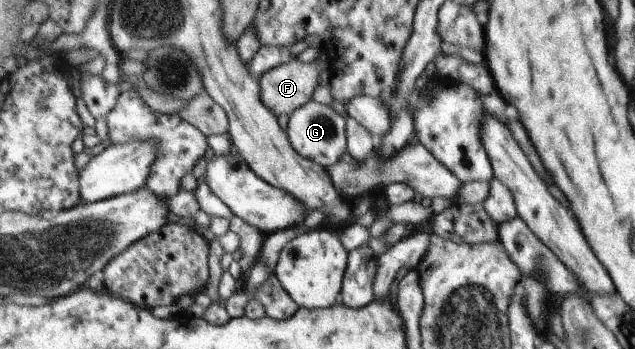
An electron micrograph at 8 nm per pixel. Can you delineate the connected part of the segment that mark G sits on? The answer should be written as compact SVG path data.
M314 99L290 115L287 132L291 145L303 157L317 162L327 170L347 153L347 119L331 105L323 105Z

